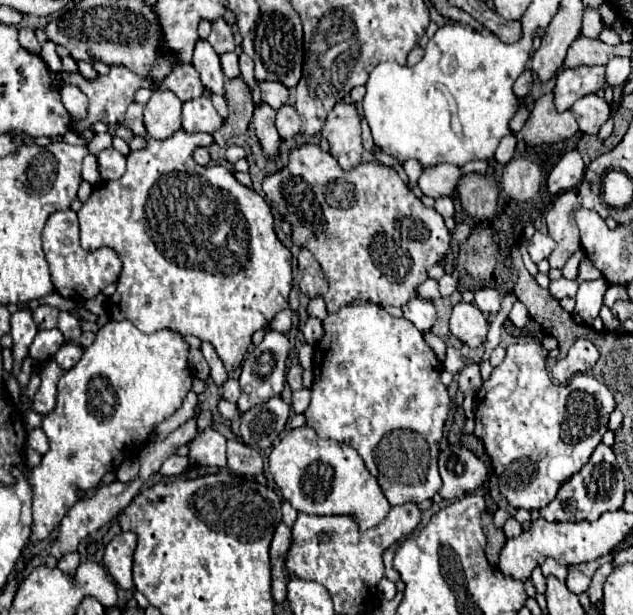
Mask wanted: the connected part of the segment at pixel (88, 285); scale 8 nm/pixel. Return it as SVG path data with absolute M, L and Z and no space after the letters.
M71 209L57 211L47 219L45 229L43 229L43 251L45 251L45 257L49 261L51 281L55 285L55 293L59 293L65 299L73 299L73 301L93 299L109 283L115 283L121 275L121 269L123 269L119 255L111 247L85 251L79 245L77 213Z

